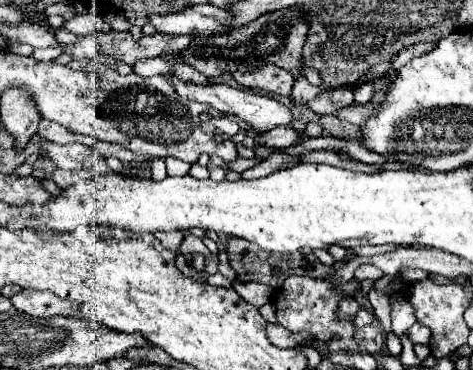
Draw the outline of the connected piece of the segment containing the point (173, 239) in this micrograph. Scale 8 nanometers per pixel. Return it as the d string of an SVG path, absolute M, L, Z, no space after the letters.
M174 231L174 233L170 233L170 235L156 235L156 237L160 239L160 243L162 243L166 249L174 251L176 255L180 255L178 249L180 249L180 243L184 241L184 233L182 233L182 231Z

